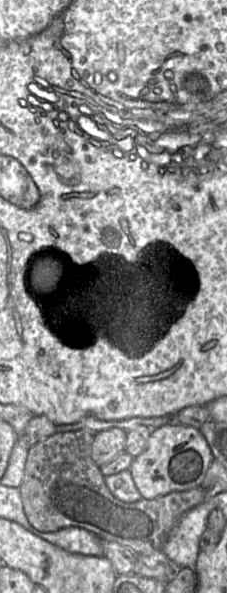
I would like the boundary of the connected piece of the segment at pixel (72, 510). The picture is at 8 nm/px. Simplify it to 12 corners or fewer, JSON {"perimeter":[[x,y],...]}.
{"perimeter":[[96,432],[30,447],[19,487],[41,532],[80,527],[161,550],[201,486],[126,503],[91,458]]}

